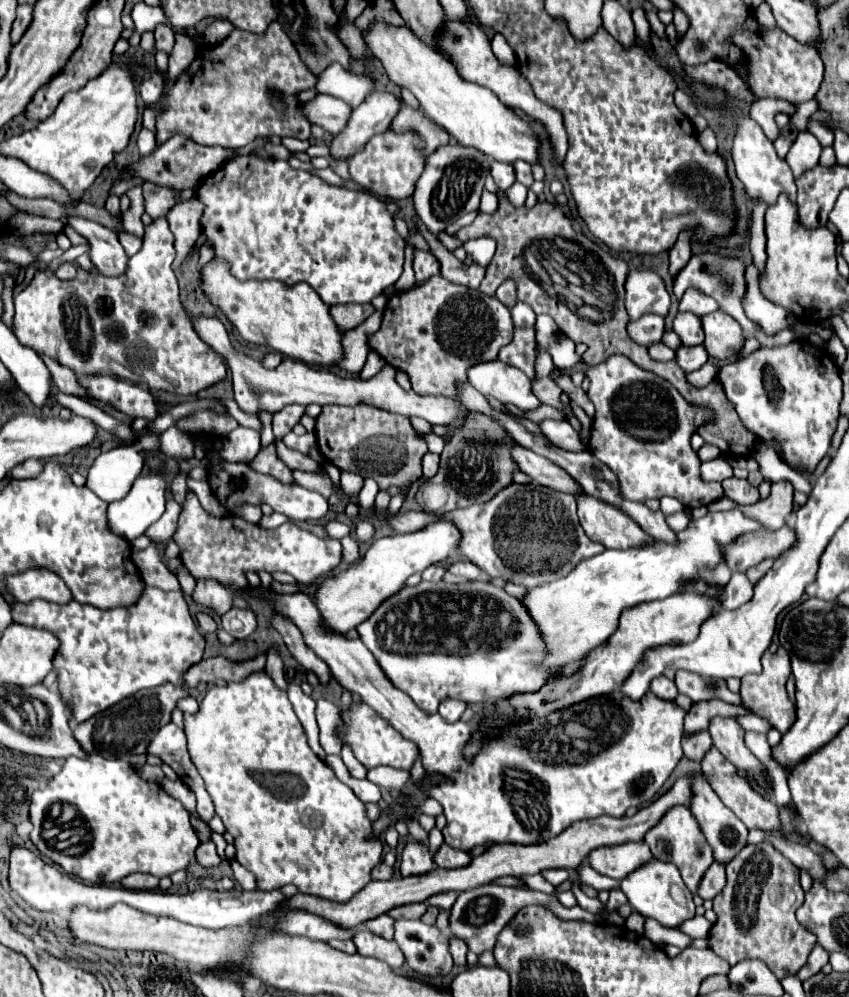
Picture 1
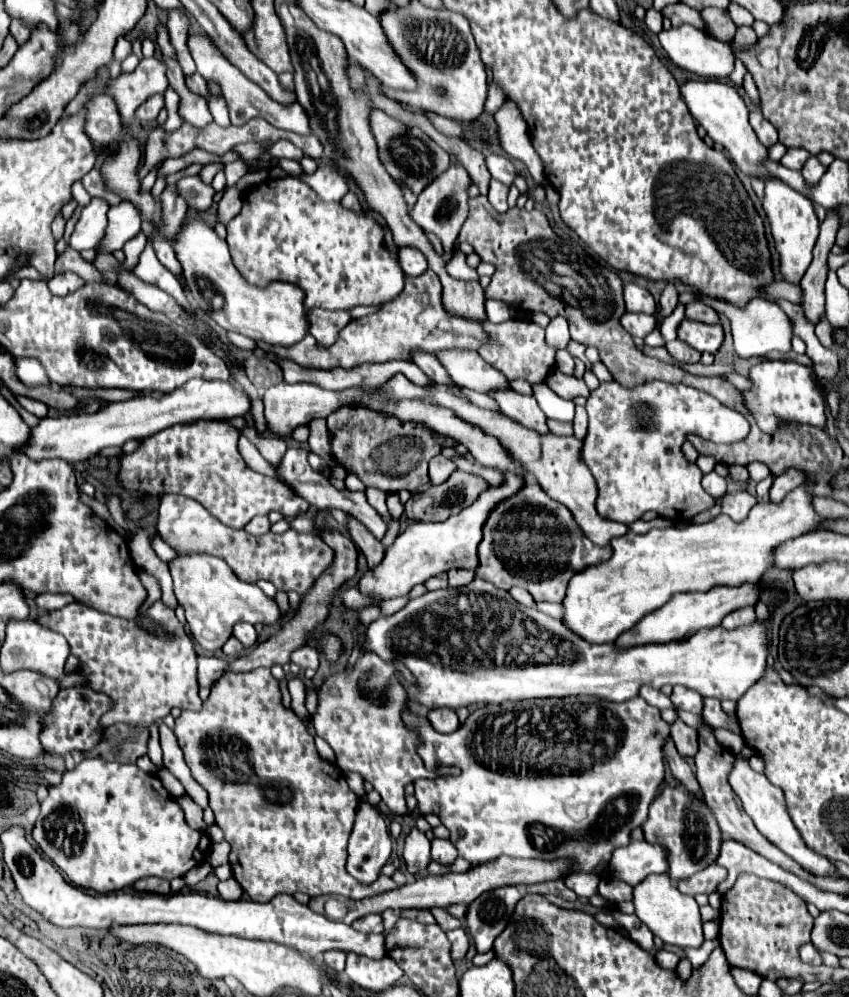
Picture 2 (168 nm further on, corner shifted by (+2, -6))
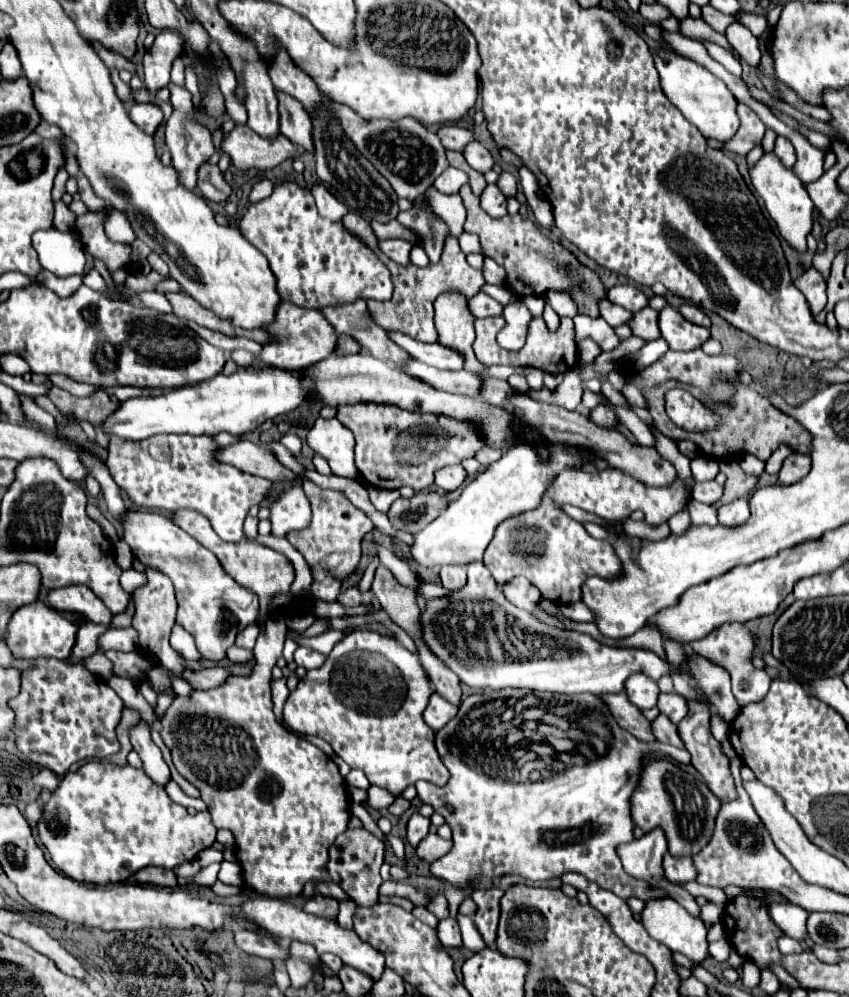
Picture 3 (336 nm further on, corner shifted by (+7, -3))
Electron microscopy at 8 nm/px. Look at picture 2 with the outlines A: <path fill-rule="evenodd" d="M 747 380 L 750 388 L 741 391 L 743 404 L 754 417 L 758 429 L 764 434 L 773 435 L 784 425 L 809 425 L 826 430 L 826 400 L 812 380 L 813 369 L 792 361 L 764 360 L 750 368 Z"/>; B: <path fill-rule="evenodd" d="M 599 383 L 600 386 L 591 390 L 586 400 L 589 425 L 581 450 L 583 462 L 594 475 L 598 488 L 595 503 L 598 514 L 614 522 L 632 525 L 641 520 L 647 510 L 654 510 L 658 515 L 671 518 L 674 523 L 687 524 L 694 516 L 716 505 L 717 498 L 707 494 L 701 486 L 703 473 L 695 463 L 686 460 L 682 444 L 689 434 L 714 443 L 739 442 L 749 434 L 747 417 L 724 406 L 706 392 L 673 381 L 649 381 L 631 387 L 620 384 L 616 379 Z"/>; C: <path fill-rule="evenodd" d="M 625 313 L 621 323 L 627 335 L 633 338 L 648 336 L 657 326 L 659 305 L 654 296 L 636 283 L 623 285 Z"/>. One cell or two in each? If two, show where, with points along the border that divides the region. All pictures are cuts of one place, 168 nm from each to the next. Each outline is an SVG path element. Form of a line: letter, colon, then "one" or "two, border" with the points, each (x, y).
A: one
B: one
C: two, border (627, 313), (643, 312), (656, 316)

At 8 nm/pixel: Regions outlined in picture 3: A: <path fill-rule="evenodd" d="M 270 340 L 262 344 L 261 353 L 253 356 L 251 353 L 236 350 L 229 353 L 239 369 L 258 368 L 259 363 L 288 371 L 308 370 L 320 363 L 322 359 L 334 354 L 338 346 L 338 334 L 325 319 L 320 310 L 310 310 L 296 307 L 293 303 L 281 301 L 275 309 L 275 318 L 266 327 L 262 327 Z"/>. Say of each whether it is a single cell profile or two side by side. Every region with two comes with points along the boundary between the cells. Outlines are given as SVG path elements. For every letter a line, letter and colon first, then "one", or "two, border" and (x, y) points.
A: one

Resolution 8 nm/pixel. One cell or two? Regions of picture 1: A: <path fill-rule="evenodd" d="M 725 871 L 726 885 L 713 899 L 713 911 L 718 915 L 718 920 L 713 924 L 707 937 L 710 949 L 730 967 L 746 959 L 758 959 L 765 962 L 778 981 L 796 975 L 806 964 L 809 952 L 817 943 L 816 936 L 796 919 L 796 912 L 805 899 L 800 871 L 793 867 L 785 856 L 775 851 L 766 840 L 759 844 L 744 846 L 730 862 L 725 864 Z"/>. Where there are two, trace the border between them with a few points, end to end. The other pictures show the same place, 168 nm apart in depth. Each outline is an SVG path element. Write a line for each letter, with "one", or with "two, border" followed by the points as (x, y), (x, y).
A: one

